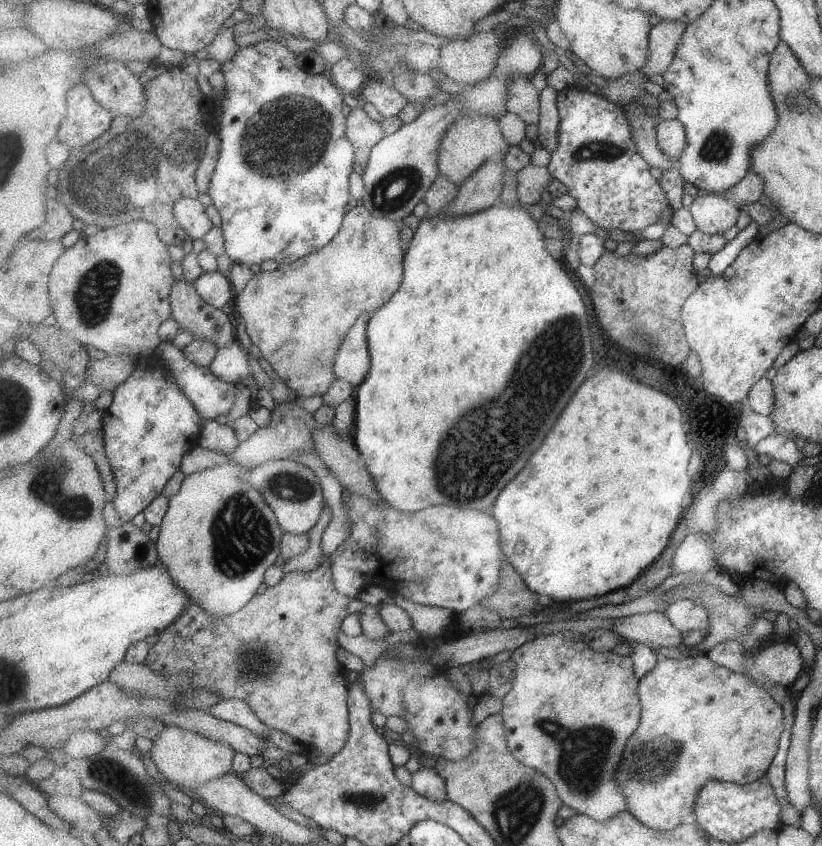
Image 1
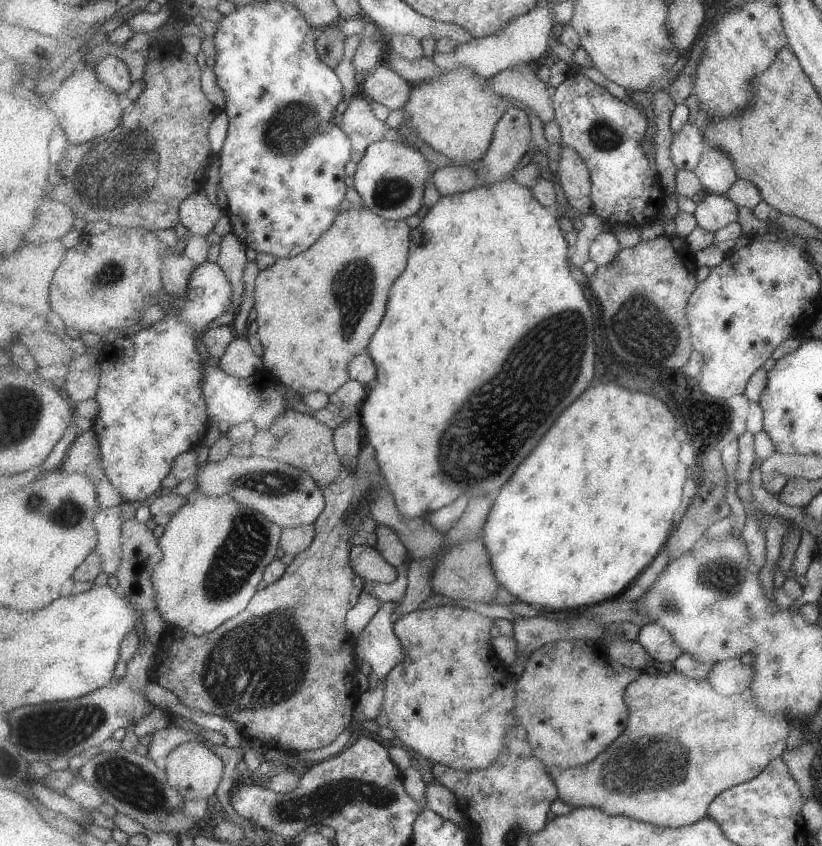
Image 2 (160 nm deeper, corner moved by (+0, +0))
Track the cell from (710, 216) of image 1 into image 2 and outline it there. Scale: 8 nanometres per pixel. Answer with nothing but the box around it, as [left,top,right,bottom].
[695,193,741,232]

